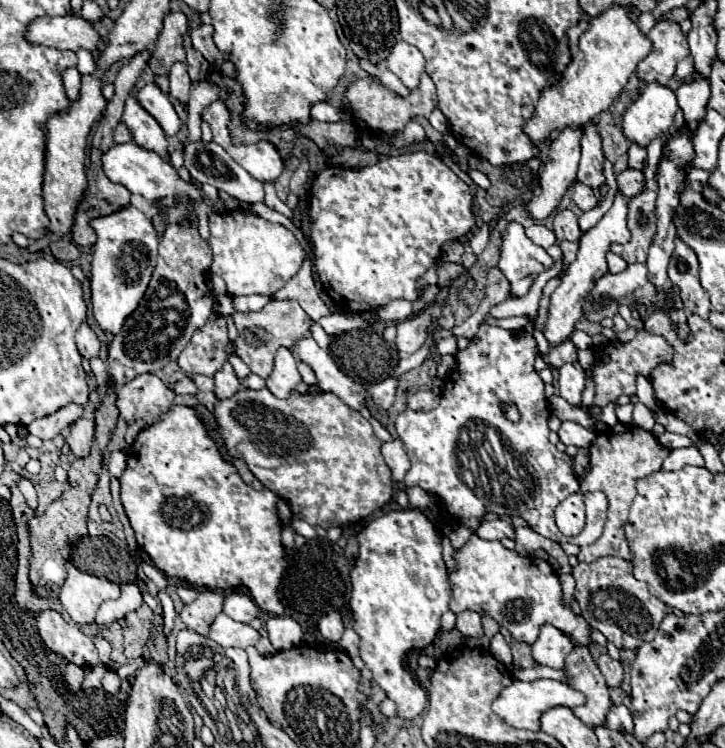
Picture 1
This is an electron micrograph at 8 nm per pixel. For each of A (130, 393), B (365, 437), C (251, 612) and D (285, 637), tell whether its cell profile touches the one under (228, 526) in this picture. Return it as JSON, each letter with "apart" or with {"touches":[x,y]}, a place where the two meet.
{"A":{"touches":[162,416]},"B":{"touches":[272,492]},"C":{"touches":[257,605]},"D":{"touches":[274,614]}}

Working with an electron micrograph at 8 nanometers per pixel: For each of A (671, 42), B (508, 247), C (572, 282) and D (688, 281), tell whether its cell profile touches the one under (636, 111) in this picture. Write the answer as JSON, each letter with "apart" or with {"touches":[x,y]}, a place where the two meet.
{"A":{"touches":[657,84]},"B":"apart","C":"apart","D":"apart"}

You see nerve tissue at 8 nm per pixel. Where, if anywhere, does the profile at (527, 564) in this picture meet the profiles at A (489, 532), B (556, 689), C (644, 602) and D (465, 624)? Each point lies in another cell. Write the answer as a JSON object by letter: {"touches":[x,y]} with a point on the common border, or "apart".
{"A":{"touches":[484,538]},"B":"apart","C":{"touches":[586,621]},"D":{"touches":[469,610]}}

